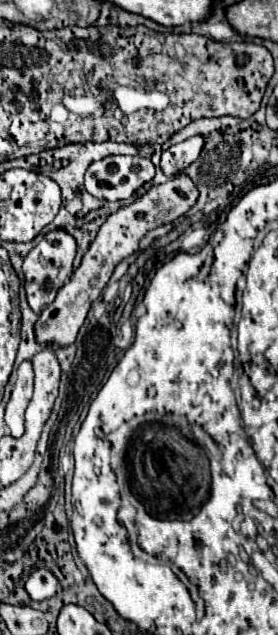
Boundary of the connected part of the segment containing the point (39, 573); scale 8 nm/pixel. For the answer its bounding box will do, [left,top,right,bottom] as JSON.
[25,568,59,602]

